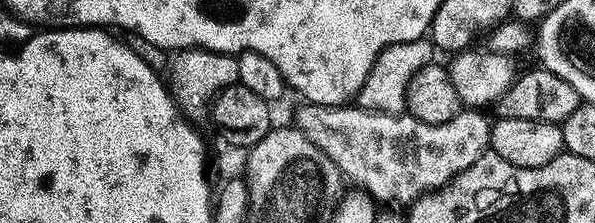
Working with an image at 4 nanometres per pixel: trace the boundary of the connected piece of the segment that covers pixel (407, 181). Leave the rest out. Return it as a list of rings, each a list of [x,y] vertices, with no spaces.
[[[300,104],[295,113],[294,124],[307,136],[309,143],[316,145],[339,168],[340,173],[352,186],[368,194],[375,203],[400,201],[404,207],[410,206],[420,197],[432,194],[450,185],[459,173],[470,167],[488,148],[491,140],[490,120],[482,117],[482,112],[467,107],[449,123],[426,125],[410,115],[374,113],[372,109],[340,107],[338,105]]]

